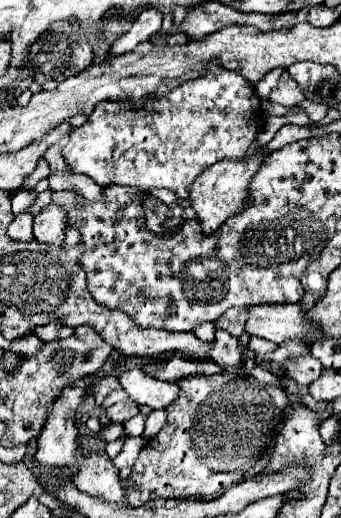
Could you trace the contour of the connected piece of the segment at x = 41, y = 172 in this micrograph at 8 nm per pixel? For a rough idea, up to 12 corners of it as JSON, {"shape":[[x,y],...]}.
{"shape":[[40,159],[36,173],[28,177],[28,185],[24,189],[34,189],[40,179],[50,175],[46,159]]}

